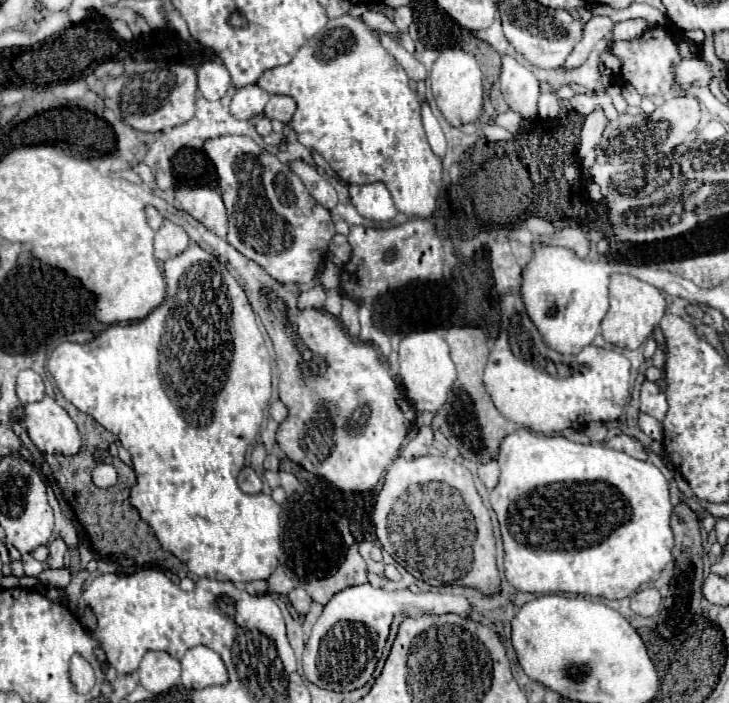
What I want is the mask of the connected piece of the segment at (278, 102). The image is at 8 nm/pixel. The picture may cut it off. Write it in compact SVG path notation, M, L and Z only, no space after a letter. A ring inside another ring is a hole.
M273 94L265 106L265 116L271 120L281 120L283 124L289 124L295 110L297 110L297 104L291 96Z

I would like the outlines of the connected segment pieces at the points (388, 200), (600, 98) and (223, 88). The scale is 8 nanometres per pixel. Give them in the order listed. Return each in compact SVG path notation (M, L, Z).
M373 182L365 186L351 184L349 194L351 194L351 202L357 208L357 212L369 220L383 222L383 220L395 218L397 214L393 198L383 182Z
M591 90L591 92L585 92L585 94L575 94L569 102L579 114L585 114L585 116L595 112L595 110L605 112L605 116L609 120L617 120L617 116L619 116L613 102L611 102L611 94L607 90L605 92Z
M205 62L197 68L199 76L199 92L207 100L223 98L231 88L231 76L227 68L219 62Z

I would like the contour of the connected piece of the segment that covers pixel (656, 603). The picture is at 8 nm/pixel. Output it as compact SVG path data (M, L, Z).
M643 588L631 596L631 610L639 616L653 616L661 606L661 594L657 588Z

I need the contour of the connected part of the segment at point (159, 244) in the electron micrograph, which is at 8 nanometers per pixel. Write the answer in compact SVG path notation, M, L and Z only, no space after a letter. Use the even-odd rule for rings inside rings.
M165 220L155 234L155 256L161 262L181 254L187 246L189 246L189 236L185 228L181 228L171 220Z

